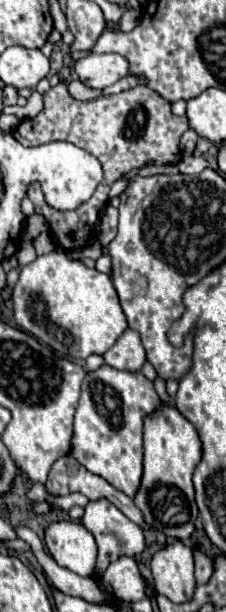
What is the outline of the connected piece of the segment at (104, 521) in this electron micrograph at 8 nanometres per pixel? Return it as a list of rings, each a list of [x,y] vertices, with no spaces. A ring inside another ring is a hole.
[[[98,500],[98,502],[88,502],[84,516],[80,520],[80,524],[94,536],[96,544],[98,544],[98,560],[96,560],[96,574],[98,578],[104,574],[104,570],[108,568],[108,564],[120,556],[130,556],[136,558],[146,550],[146,538],[140,526],[136,526],[134,522],[130,522],[114,504],[110,504],[108,500]]]

